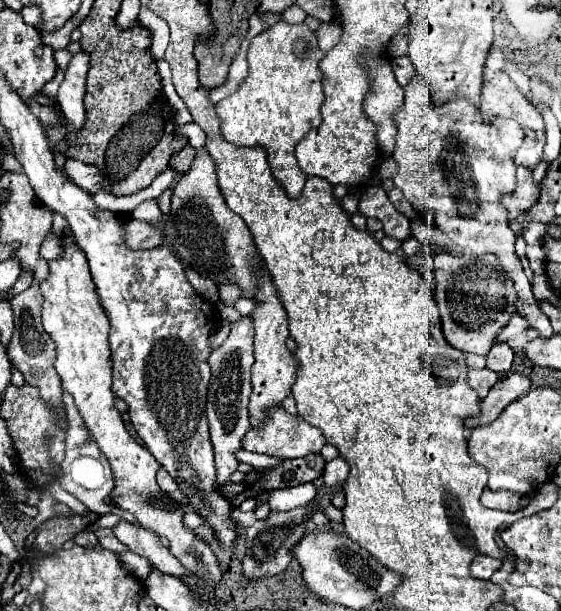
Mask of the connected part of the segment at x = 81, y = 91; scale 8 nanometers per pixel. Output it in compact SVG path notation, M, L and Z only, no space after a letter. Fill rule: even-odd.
M85 52L73 54L69 68L65 72L65 80L59 86L57 102L61 106L65 128L69 134L79 132L79 128L85 124L85 108L83 108L83 96L85 96L85 76L89 70L89 56Z

